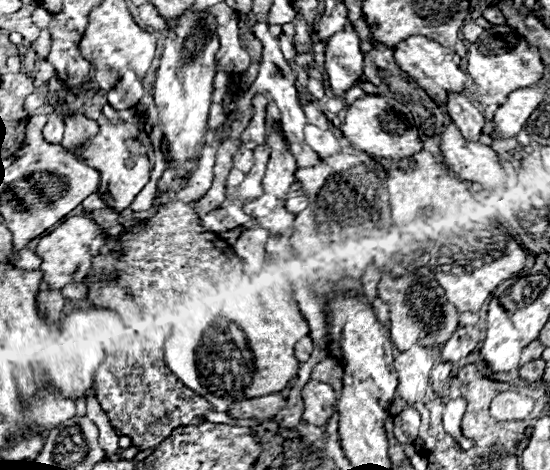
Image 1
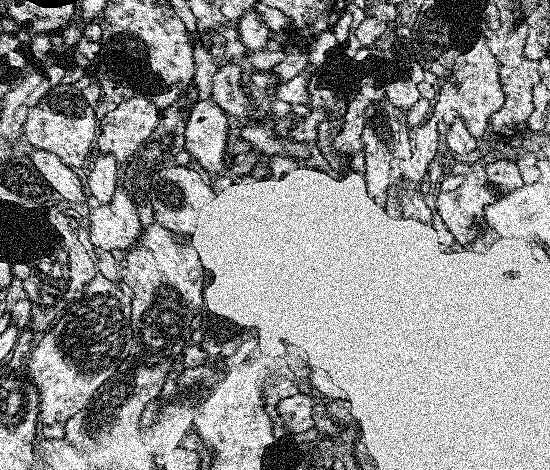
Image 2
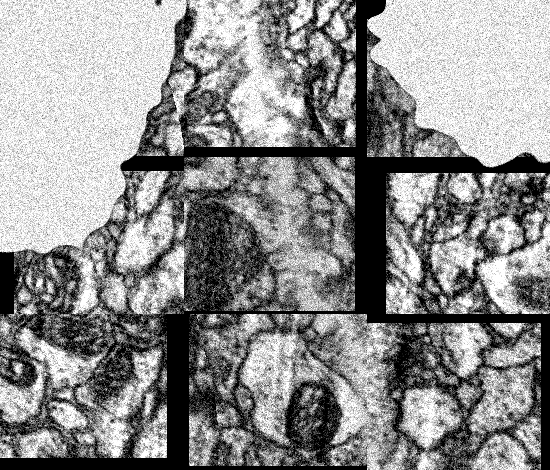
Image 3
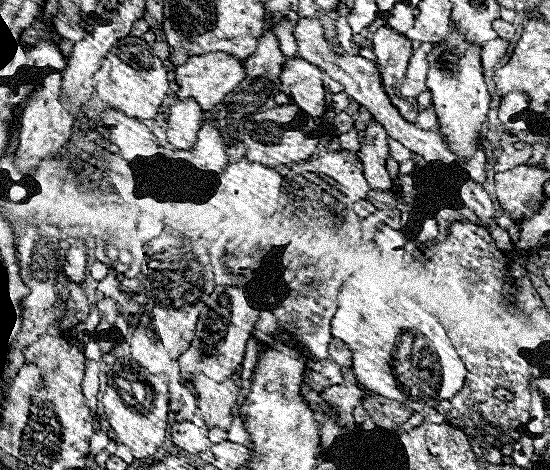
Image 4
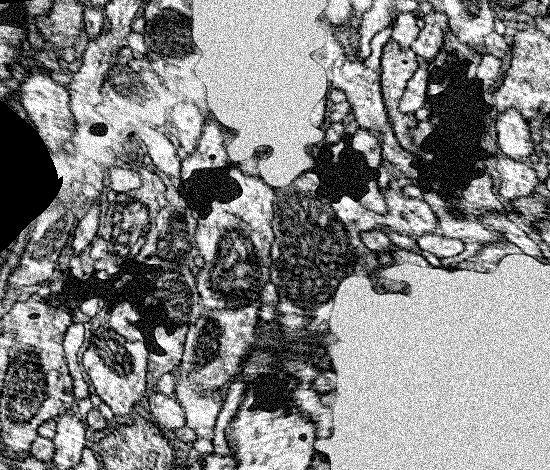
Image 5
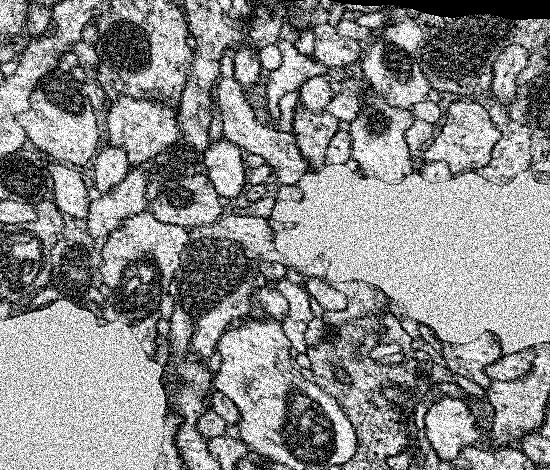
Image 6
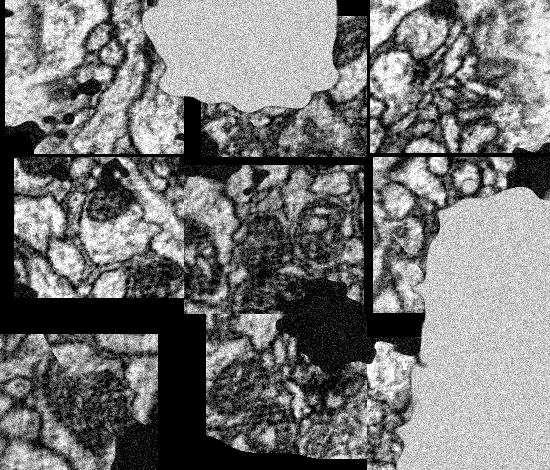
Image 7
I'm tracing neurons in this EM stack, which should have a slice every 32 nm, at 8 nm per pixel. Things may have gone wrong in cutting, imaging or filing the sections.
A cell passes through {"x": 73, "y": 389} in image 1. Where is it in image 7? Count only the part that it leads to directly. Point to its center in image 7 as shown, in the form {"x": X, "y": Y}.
{"x": 259, "y": 314}

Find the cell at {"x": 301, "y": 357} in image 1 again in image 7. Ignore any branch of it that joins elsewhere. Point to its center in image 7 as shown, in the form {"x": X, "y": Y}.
{"x": 101, "y": 35}

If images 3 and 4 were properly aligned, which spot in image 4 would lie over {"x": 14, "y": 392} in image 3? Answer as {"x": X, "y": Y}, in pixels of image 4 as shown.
{"x": 139, "y": 424}

